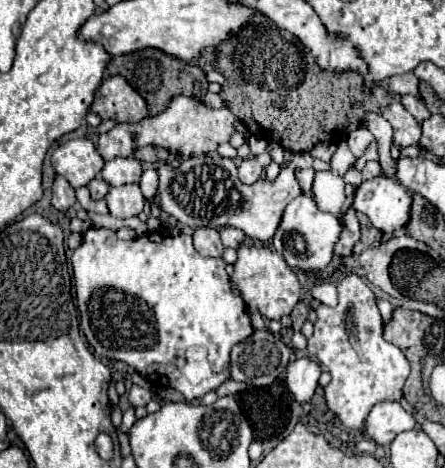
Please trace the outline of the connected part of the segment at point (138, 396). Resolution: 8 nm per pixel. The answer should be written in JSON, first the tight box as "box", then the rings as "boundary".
{"box":[128,385,152,407],"boundary":[[[132,385],[130,391],[128,391],[128,399],[130,399],[130,405],[140,407],[140,405],[146,405],[152,399],[152,391],[148,391],[140,385]]]}

